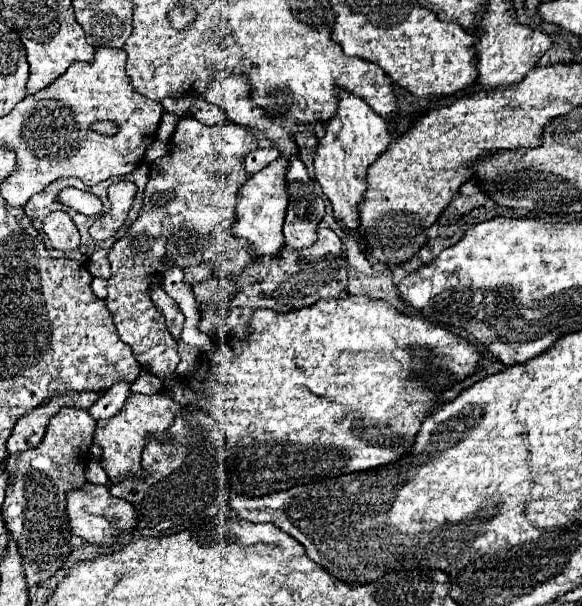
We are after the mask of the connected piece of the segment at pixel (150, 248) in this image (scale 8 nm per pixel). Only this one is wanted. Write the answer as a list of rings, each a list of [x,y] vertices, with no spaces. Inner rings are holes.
[[[181,118],[175,134],[167,142],[167,154],[149,166],[149,182],[143,190],[143,208],[137,220],[109,250],[113,276],[107,280],[107,308],[117,326],[117,334],[131,346],[137,362],[159,378],[169,378],[181,360],[177,342],[169,334],[163,314],[151,300],[151,288],[155,284],[163,286],[163,260],[179,268],[211,262],[215,266],[215,278],[231,278],[223,288],[223,296],[213,296],[209,304],[197,304],[201,316],[197,328],[215,336],[225,324],[231,296],[237,292],[237,284],[233,282],[235,276],[259,258],[255,252],[249,252],[247,240],[235,238],[231,232],[237,194],[249,178],[245,156],[257,148],[259,140],[249,128],[231,122],[211,128],[195,118]]]

